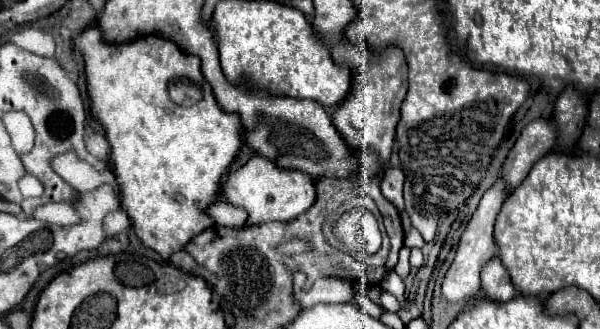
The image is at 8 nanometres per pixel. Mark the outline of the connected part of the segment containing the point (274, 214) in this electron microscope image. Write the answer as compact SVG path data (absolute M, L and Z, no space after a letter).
M253 156L245 166L231 172L221 184L221 198L233 206L247 210L245 226L259 226L265 222L287 222L307 212L315 202L315 182L303 172L283 172L263 156Z

